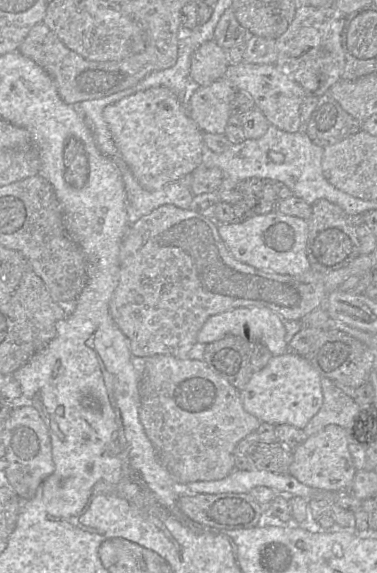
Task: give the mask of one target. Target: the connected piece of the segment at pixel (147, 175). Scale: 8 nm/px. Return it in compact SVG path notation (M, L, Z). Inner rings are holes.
M167 87L139 90L109 104L103 110L103 118L119 156L146 190L158 190L179 181L202 164L203 132L189 115L186 105Z

